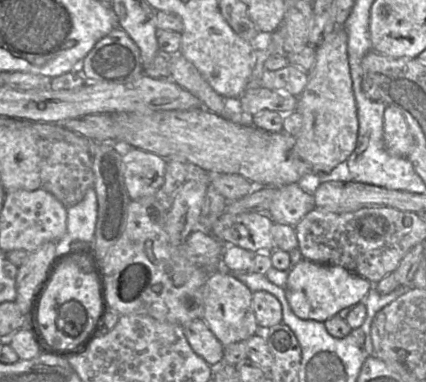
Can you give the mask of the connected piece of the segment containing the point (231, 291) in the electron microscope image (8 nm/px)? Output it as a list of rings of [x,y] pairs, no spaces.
[[[216,270],[210,274],[203,287],[203,320],[223,346],[247,340],[258,333],[258,326],[252,307],[253,292],[233,274]]]

